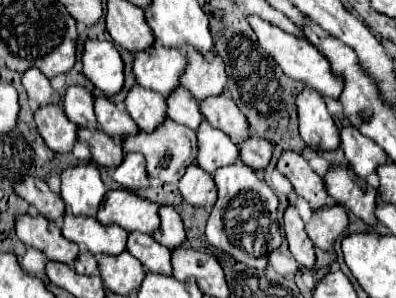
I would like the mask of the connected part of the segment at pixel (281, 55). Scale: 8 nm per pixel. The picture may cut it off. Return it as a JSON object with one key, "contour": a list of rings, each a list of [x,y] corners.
{"contour":[[[248,16],[248,24],[250,24],[252,30],[256,32],[260,48],[276,60],[276,64],[282,68],[282,72],[284,72],[286,76],[290,76],[290,78],[294,78],[294,80],[302,80],[304,86],[314,88],[314,90],[320,92],[324,98],[328,98],[328,96],[330,96],[330,98],[338,98],[338,96],[340,96],[340,92],[342,92],[342,88],[344,88],[344,80],[338,78],[338,76],[334,76],[334,74],[330,72],[330,62],[326,60],[326,56],[320,54],[306,38],[298,38],[298,36],[294,36],[294,34],[288,34],[288,32],[280,30],[278,26],[274,26],[274,24],[270,24],[270,22],[258,18],[258,16]]]}

